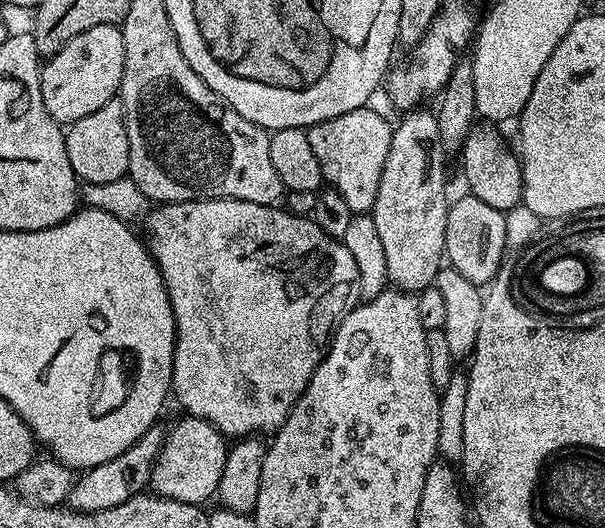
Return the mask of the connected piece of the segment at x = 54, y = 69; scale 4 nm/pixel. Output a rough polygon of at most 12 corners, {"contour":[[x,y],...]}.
{"contour":[[93,26],[40,67],[60,126],[116,99],[123,33]]}

